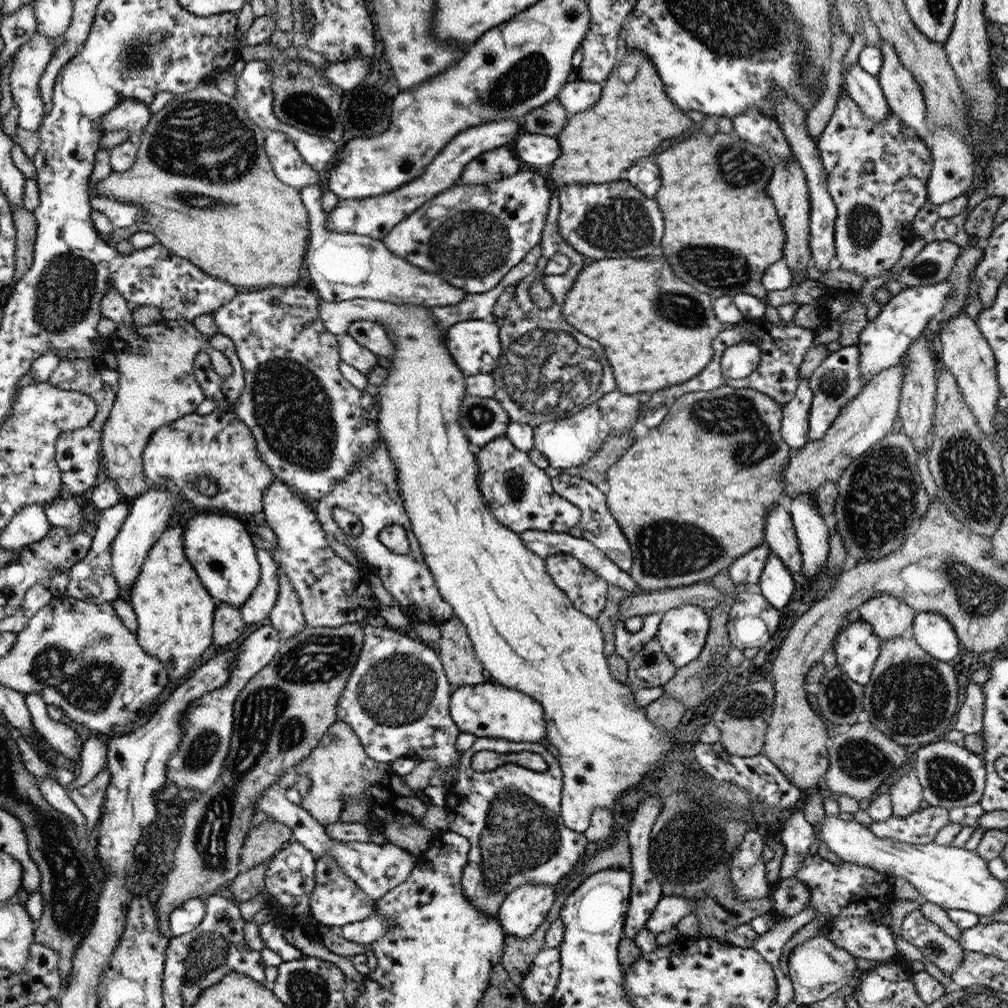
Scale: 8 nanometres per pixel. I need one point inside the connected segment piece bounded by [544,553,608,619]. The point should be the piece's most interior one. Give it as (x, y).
(588, 592)

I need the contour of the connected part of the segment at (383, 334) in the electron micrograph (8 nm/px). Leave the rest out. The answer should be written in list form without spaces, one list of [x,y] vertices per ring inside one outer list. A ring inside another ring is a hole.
[[[359,320],[354,322],[347,332],[356,342],[368,348],[376,356],[394,357],[394,342],[380,324]]]

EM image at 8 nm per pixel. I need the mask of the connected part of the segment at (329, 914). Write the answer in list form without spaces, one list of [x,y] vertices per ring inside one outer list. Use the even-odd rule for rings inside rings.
[[[329,857],[317,858],[315,863],[315,888],[311,893],[309,908],[319,924],[340,929],[351,923],[361,922],[376,912],[376,904],[352,879],[347,878],[341,866]]]

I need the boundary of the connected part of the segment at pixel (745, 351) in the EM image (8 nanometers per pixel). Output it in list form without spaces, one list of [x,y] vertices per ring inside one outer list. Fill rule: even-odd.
[[[740,342],[728,346],[721,358],[723,376],[731,379],[747,378],[761,360],[761,350],[754,343]]]

